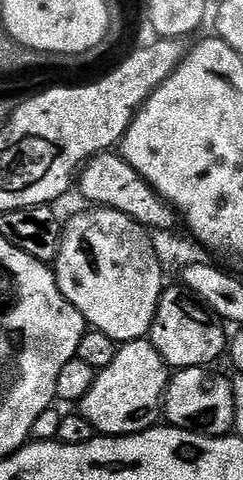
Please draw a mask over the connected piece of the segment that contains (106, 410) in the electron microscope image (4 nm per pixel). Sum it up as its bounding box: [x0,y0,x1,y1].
[80,340,172,436]

